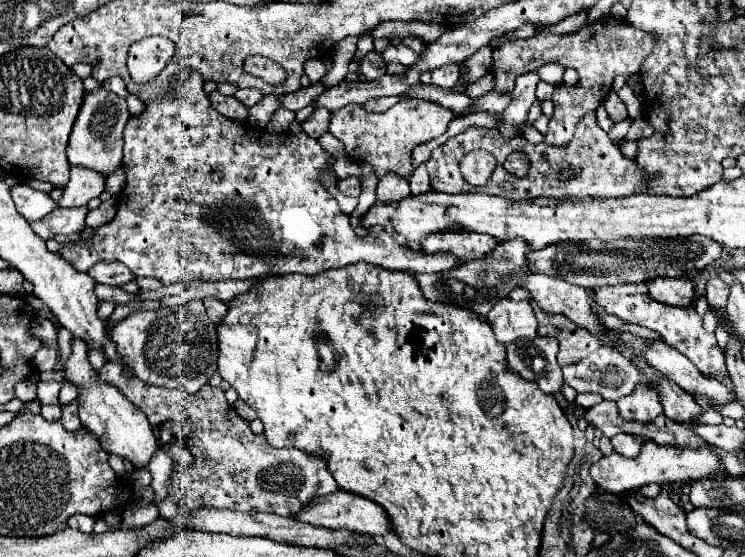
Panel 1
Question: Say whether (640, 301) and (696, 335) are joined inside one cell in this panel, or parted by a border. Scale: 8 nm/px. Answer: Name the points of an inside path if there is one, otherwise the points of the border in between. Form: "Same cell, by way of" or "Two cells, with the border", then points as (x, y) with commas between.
Same cell, by way of (651, 312)

